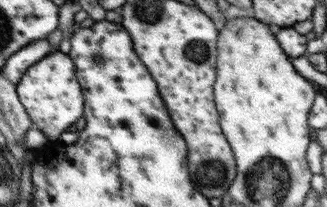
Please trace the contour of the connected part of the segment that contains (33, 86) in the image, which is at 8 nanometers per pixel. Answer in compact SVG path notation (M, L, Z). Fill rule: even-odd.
M55 50L43 60L26 69L16 85L16 92L33 124L41 129L49 141L58 141L59 135L83 116L82 86L77 80L74 62L68 54Z

